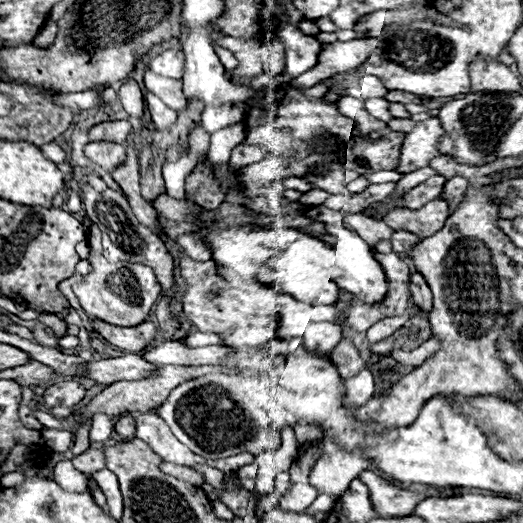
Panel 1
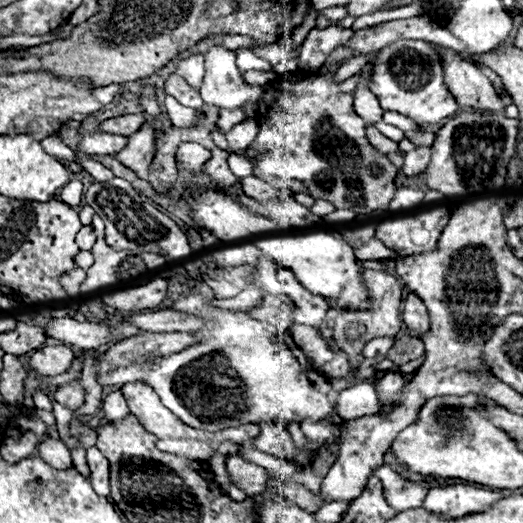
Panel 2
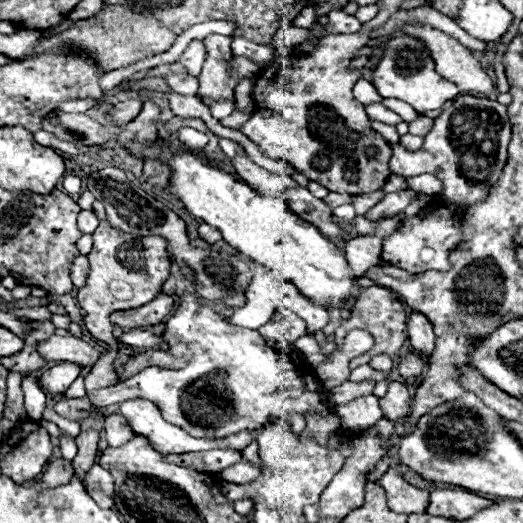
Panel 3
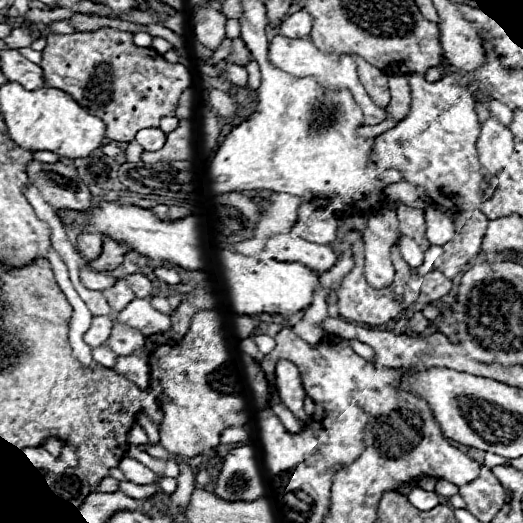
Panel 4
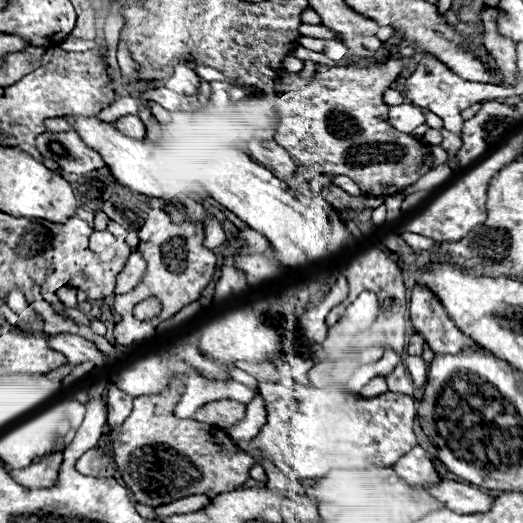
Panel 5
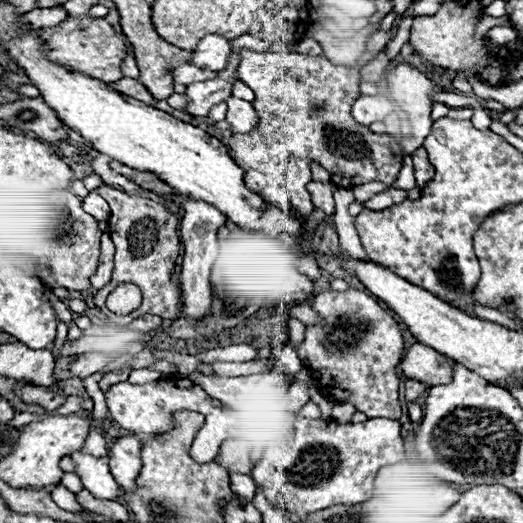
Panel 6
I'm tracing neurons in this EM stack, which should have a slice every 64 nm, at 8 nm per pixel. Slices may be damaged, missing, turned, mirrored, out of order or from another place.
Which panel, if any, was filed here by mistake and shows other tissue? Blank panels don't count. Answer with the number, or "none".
none

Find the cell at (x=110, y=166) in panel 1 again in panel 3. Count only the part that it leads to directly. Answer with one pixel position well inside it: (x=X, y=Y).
(x=79, y=130)

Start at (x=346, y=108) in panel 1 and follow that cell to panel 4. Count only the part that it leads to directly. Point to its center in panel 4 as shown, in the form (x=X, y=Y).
(x=235, y=434)

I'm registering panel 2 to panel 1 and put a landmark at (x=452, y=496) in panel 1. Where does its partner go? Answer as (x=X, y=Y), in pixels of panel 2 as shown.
(x=448, y=490)

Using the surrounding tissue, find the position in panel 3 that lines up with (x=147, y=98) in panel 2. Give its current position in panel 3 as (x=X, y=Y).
(x=144, y=84)

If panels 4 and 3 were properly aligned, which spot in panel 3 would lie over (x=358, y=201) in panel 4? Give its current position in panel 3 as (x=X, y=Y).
(x=293, y=371)

